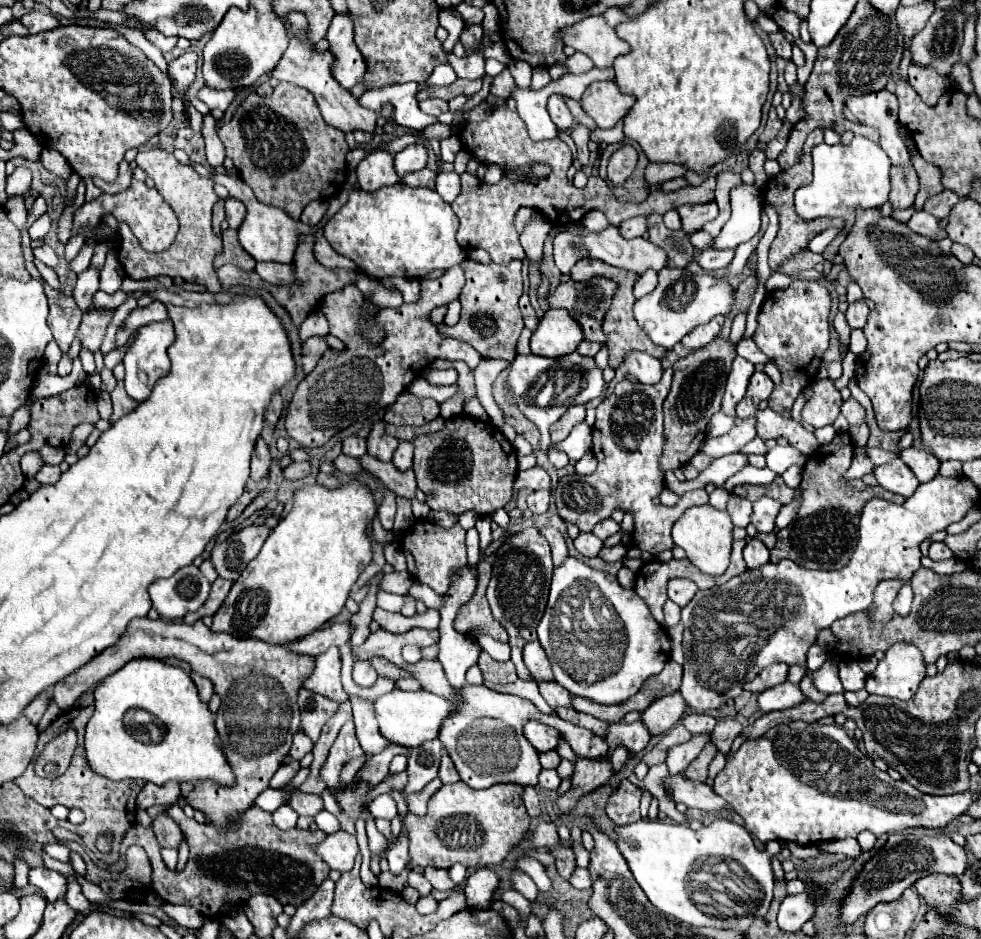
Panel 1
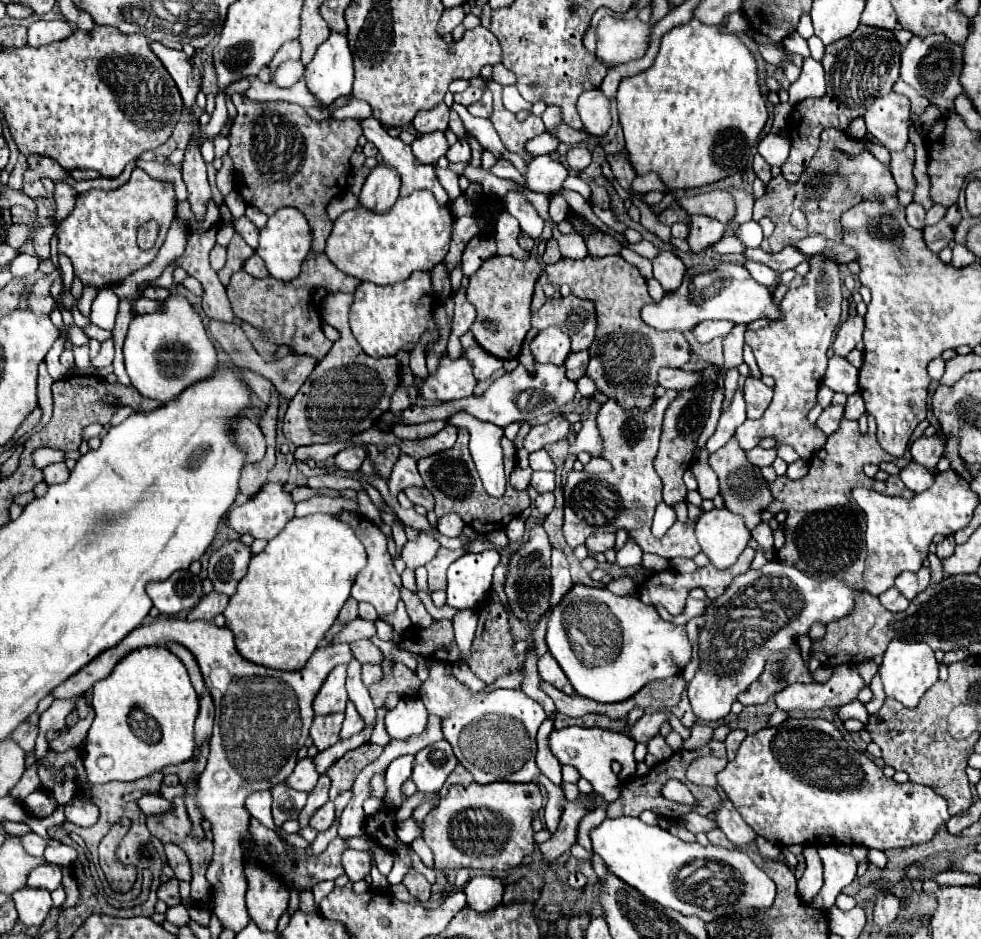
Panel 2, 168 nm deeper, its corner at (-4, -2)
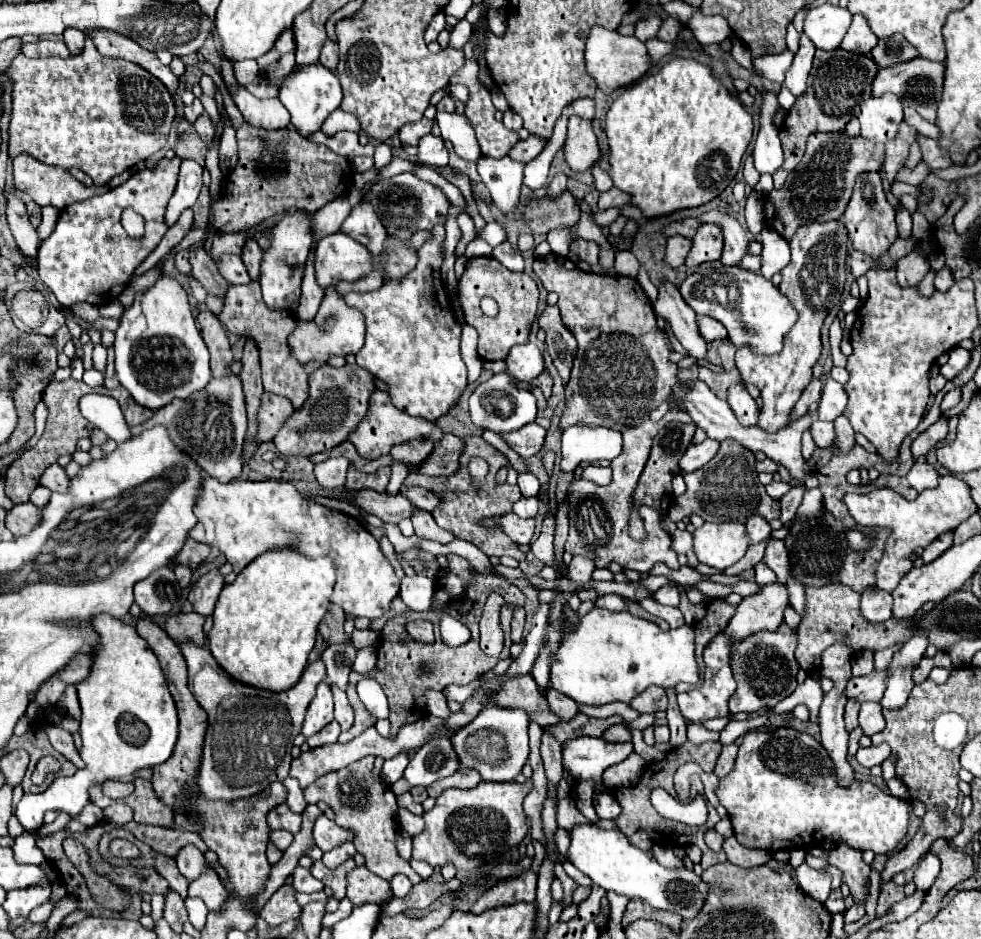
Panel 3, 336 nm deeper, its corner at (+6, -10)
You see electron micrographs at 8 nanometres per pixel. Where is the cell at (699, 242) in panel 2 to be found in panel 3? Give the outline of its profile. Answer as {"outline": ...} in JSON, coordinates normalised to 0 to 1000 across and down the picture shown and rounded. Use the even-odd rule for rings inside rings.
{"outline":[[[716,239],[705,253],[705,264],[703,264],[697,281],[701,285],[707,285],[716,279],[732,277],[734,271],[736,271],[736,249],[734,249],[734,245],[730,241]]]}

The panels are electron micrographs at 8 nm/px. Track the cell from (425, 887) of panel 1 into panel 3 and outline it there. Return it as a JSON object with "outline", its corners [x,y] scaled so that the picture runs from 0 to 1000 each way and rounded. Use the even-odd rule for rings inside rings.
{"outline":[[[406,931],[398,937],[398,944],[400,944],[400,950],[404,956],[412,956],[418,948],[420,948],[420,939],[412,933],[412,931]]]}

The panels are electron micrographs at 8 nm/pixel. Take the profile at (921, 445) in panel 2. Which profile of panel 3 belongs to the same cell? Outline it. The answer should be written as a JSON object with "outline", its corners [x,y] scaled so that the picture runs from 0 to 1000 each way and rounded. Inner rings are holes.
{"outline":[[[956,447],[954,452],[950,452],[944,460],[940,460],[940,462],[930,471],[930,486],[932,486],[932,488],[944,486],[946,479],[954,477],[958,471],[964,469],[964,462],[966,462],[966,449]]]}

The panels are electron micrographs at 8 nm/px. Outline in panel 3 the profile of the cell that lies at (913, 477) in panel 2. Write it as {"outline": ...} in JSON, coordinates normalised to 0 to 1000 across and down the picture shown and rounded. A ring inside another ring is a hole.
{"outline":[[[934,492],[930,496],[930,501],[924,505],[924,511],[928,513],[928,518],[934,524],[940,524],[944,520],[952,520],[956,515],[956,505],[952,503],[952,498],[944,492]]]}

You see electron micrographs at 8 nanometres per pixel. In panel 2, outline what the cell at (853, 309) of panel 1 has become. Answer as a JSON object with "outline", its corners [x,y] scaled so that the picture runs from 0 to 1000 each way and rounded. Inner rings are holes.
{"outline":[[[866,337],[854,351],[852,362],[848,366],[850,379],[864,379],[864,375],[871,373],[871,368],[879,362],[881,351],[881,339],[879,337]]]}

